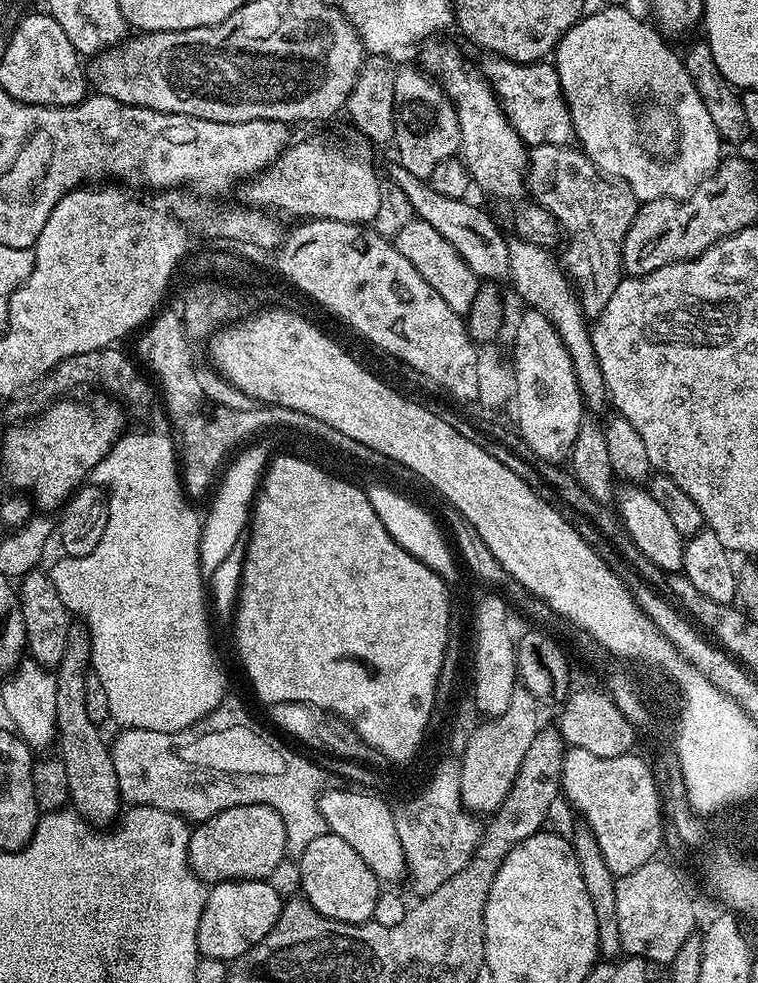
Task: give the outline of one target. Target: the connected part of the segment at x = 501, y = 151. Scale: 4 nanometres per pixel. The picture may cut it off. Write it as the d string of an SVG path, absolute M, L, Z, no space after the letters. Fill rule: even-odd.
M432 44L424 52L423 67L434 77L437 84L443 88L449 100L456 108L458 130L460 131L460 150L464 165L472 176L473 185L477 189L489 192L500 200L512 200L520 191L526 188L526 171L528 165L528 148L517 131L510 126L491 85L484 79L475 67L464 61L464 56L452 44Z

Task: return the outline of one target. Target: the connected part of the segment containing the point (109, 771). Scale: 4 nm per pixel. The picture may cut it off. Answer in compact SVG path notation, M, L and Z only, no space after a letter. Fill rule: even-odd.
M80 622L69 623L65 653L60 664L54 668L58 690L58 758L66 766L71 807L89 824L108 826L121 815L122 801L118 790L118 774L114 774L109 741L104 741L104 736L100 733L101 725L93 722L88 713L88 678L91 666L92 639L88 637L87 628Z

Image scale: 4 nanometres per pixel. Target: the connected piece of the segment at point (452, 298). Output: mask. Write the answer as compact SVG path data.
M415 218L406 222L398 230L394 243L403 256L410 258L414 270L418 270L418 274L422 274L422 278L426 278L426 282L430 282L430 286L434 286L434 290L446 298L450 310L467 314L481 281L472 273L470 266L466 266L458 250L454 250L454 246L450 246L450 242L446 242L446 238L442 238L442 234L430 226L430 222Z

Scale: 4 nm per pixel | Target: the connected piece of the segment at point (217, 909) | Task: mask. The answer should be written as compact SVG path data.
M227 880L208 888L208 897L198 922L196 941L201 956L218 958L225 962L245 956L254 945L262 942L278 922L282 896L268 880Z

